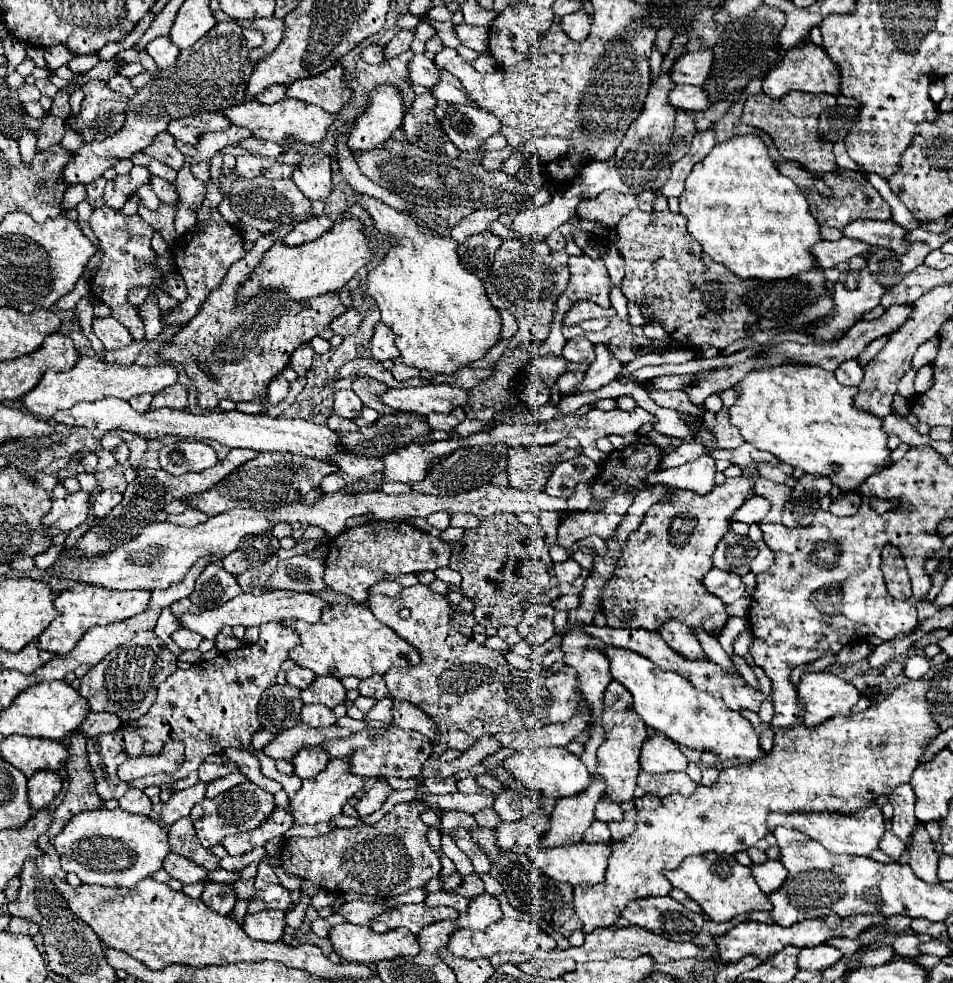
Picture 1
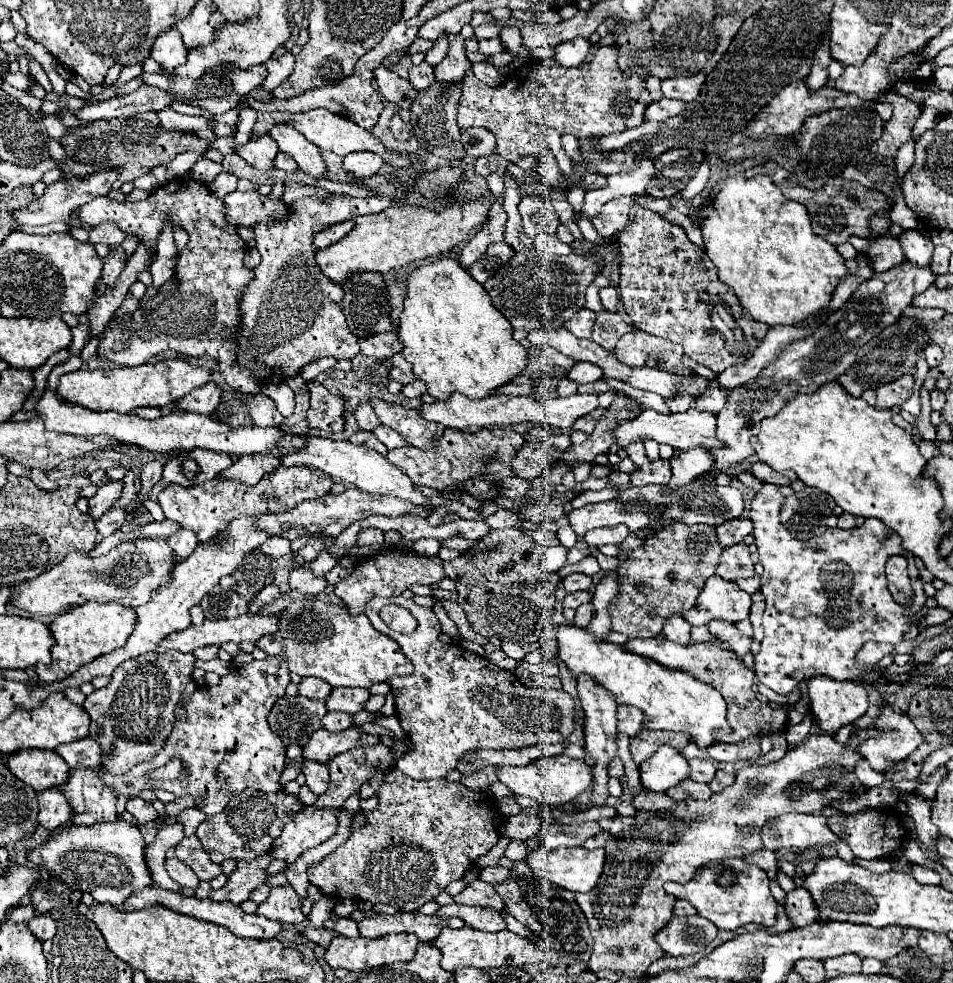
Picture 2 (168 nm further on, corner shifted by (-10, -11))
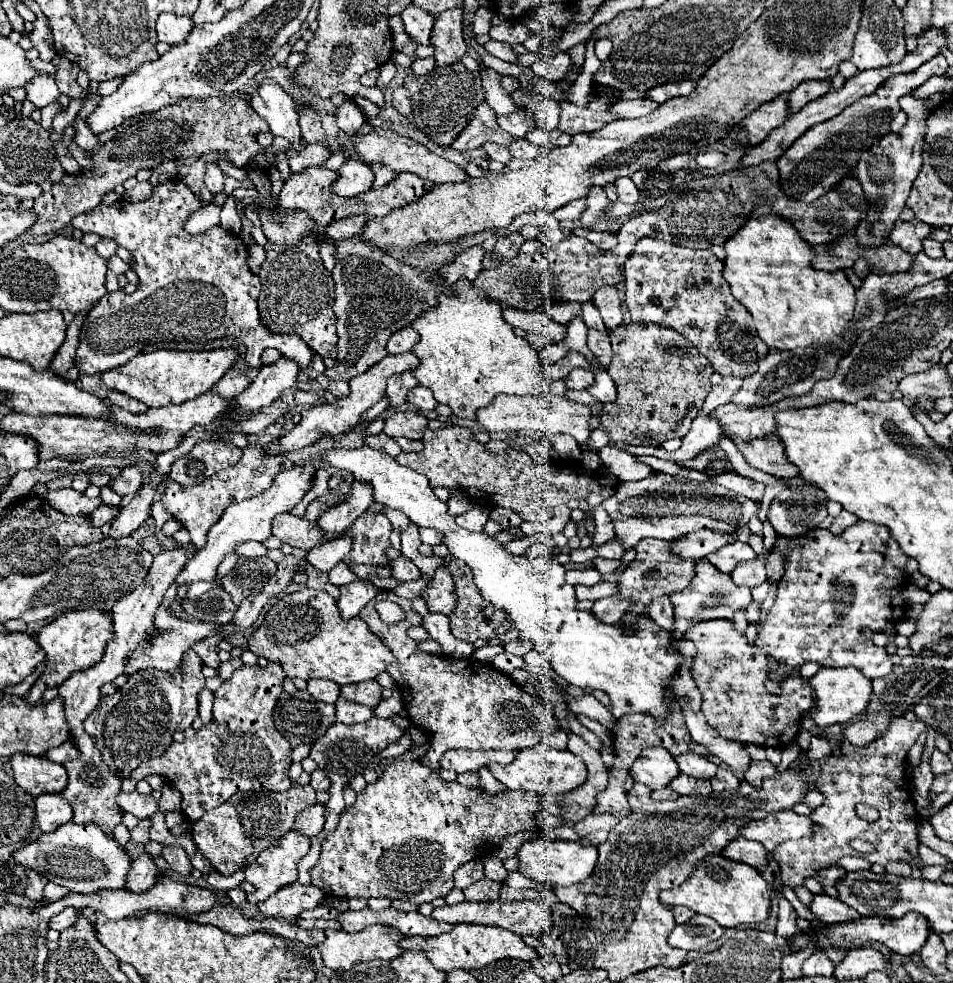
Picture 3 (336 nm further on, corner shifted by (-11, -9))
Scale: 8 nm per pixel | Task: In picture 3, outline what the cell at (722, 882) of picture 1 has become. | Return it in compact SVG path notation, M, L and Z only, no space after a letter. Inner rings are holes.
M710 855L702 859L694 875L690 875L690 879L686 879L680 887L662 891L660 901L666 907L684 905L694 913L708 915L714 921L718 921L722 927L736 927L742 923L748 925L762 923L770 915L770 897L762 875L754 867L726 859L722 855Z

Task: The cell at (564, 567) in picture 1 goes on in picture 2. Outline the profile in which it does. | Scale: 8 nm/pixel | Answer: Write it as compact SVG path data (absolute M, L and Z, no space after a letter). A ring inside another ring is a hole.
M571 573L571 575L563 577L563 587L567 593L589 591L593 587L593 579L589 575L583 575L583 573Z

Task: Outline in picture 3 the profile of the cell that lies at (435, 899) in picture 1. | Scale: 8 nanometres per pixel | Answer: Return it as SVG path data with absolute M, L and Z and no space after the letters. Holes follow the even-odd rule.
M484 901L484 903L456 903L456 905L444 905L440 909L432 911L432 917L436 921L446 921L446 923L480 923L480 925L499 926L516 935L532 935L536 939L542 939L554 923L550 923L550 907L546 907L542 901Z

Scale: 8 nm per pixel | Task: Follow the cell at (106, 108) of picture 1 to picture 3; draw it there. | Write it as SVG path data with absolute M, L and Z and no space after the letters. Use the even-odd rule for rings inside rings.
M210 95L206 99L200 99L200 103L198 99L186 99L164 107L158 113L138 115L122 123L122 127L116 131L116 137L104 143L100 151L88 153L94 159L94 171L84 171L76 177L64 177L48 193L42 193L38 199L34 199L32 209L36 213L36 223L30 227L30 231L15 237L15 243L23 244L29 236L40 237L62 231L76 215L96 207L106 191L122 185L140 169L152 169L164 161L202 157L218 151L226 153L226 159L234 167L242 169L254 155L258 155L258 151L262 151L256 135L260 131L266 131L266 121L254 113L248 101L236 95Z

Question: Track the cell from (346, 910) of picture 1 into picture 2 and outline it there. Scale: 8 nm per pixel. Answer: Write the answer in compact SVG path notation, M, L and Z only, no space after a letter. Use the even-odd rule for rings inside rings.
M351 917L345 919L337 919L337 921L329 921L327 925L329 929L335 929L337 933L345 935L345 937L359 937L359 929L357 929L357 921Z

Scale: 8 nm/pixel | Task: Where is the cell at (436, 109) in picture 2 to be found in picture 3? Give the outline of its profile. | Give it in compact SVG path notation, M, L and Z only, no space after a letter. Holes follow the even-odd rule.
M462 63L434 67L430 73L422 77L410 73L404 79L404 87L412 93L412 113L416 127L442 147L448 147L458 137L458 133L472 119L476 107L484 101L484 87L480 73L466 69Z

